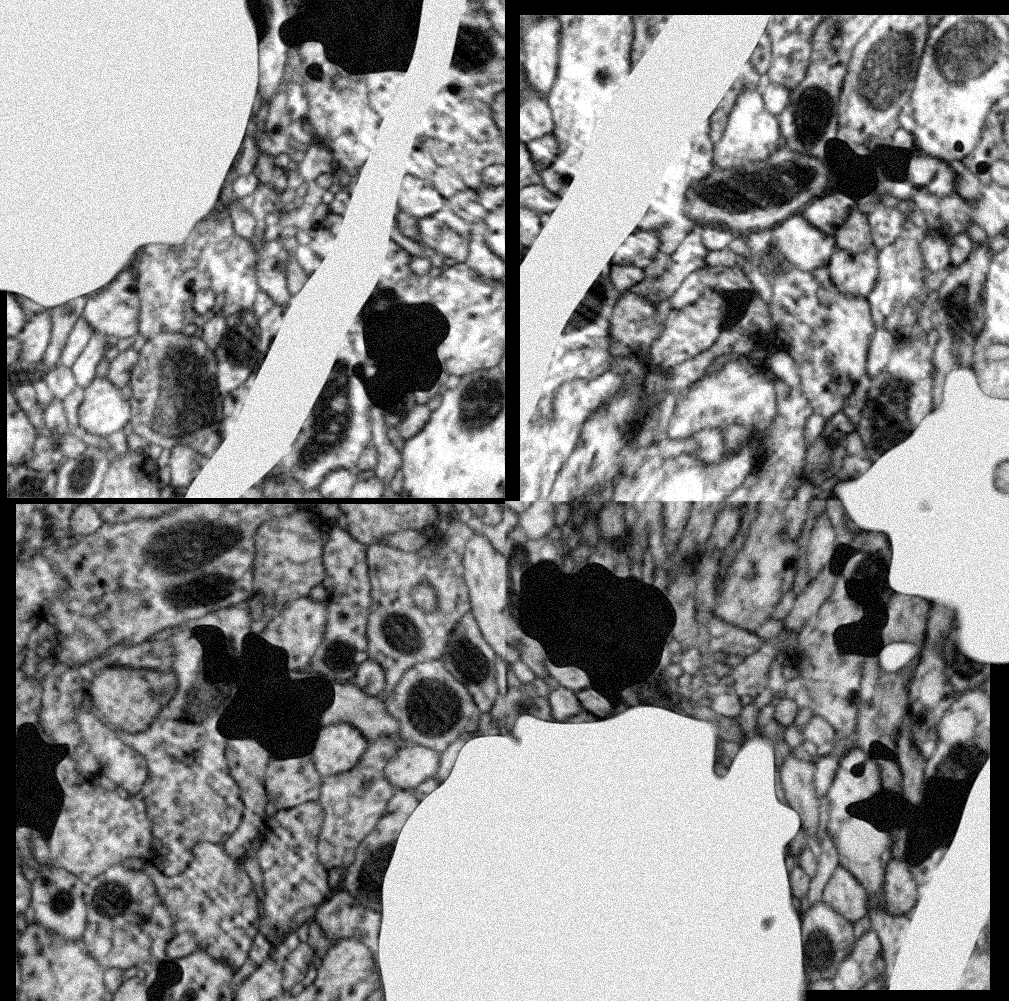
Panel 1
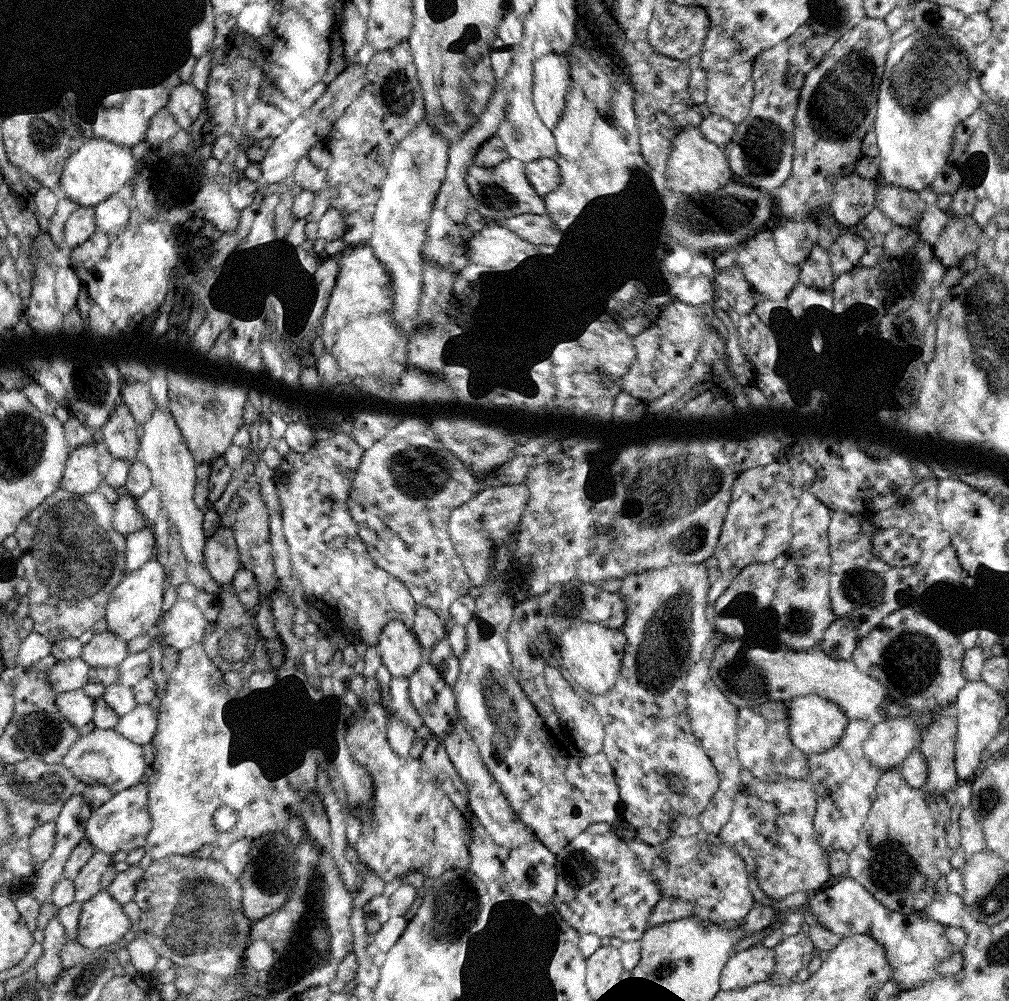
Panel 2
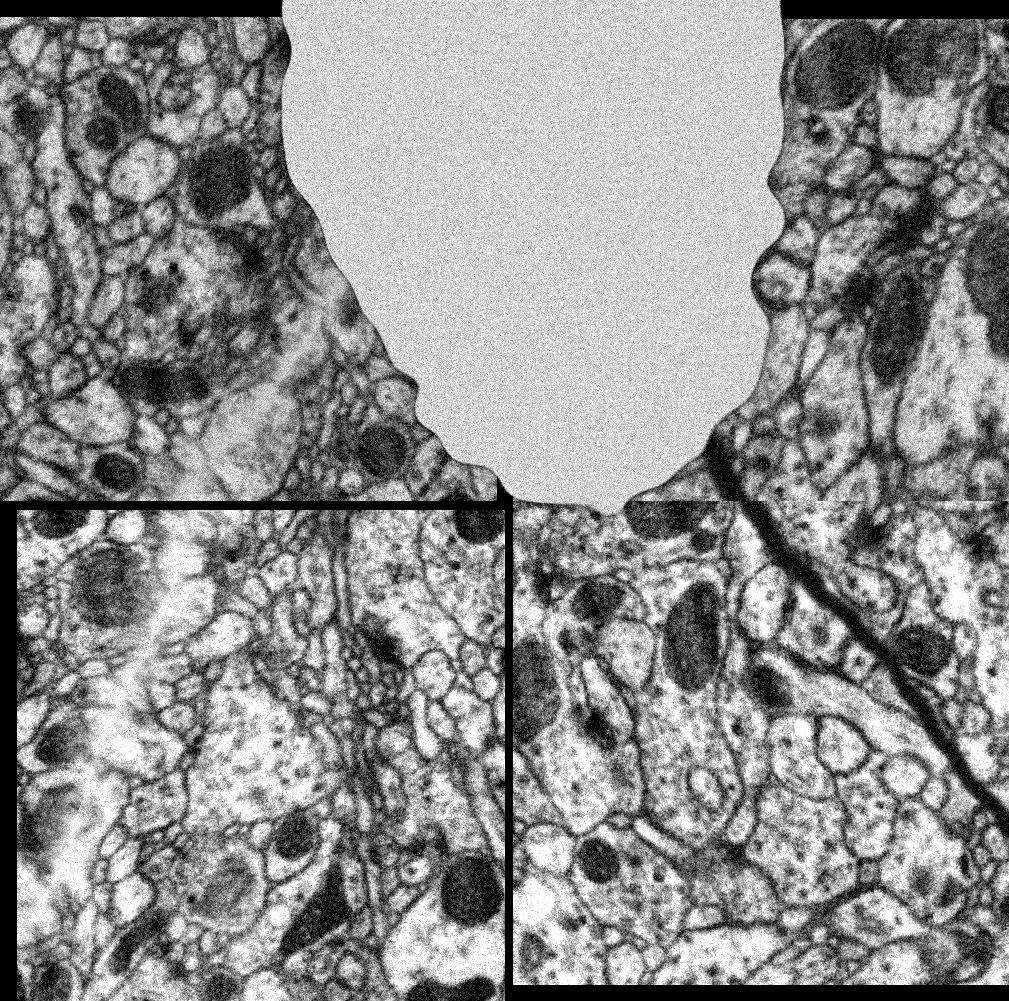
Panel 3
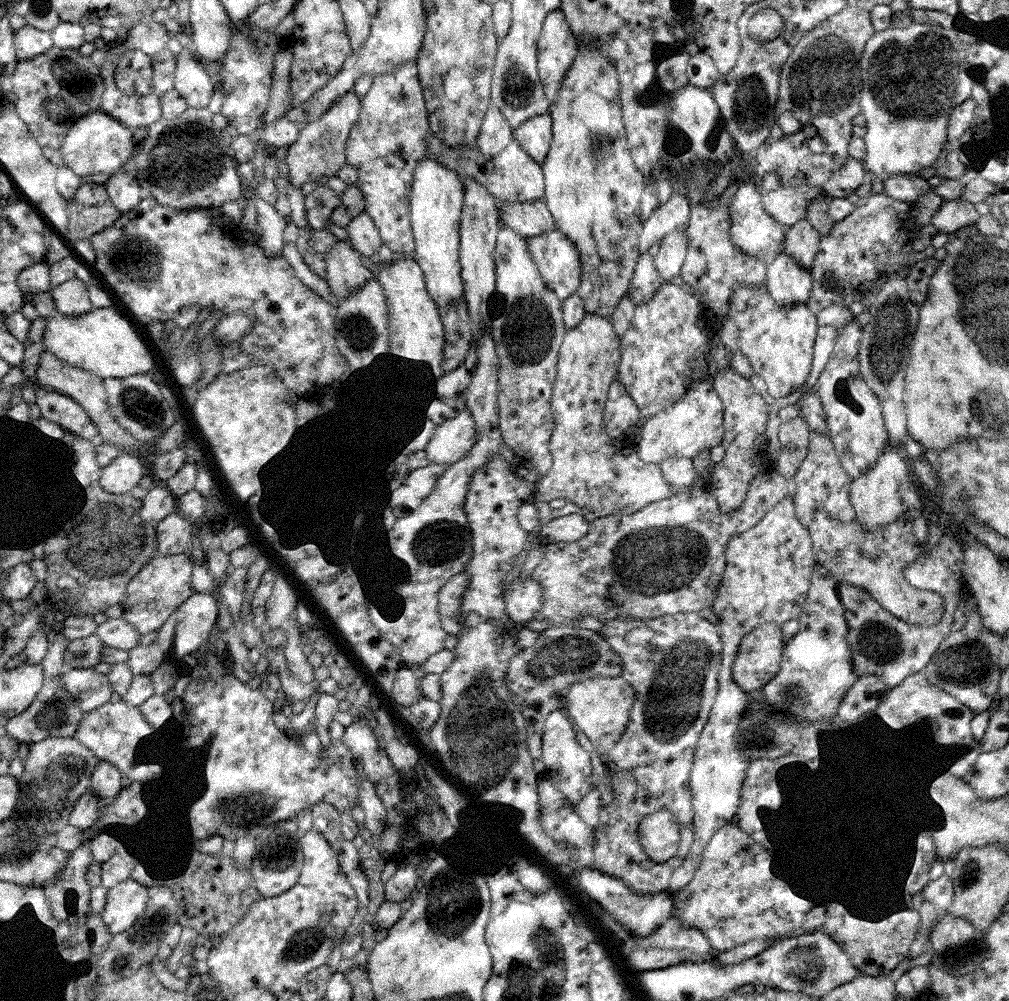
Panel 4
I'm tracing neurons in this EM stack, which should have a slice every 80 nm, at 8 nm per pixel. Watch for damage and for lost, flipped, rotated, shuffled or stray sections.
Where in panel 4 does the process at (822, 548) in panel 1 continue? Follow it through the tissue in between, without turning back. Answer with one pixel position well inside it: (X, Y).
(359, 22)

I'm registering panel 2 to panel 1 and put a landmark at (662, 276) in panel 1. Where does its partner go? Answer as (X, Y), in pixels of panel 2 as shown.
(619, 300)

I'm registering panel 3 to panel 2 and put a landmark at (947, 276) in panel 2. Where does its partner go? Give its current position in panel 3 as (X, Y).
(945, 223)

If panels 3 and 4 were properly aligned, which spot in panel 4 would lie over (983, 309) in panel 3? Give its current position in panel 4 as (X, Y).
(968, 309)

